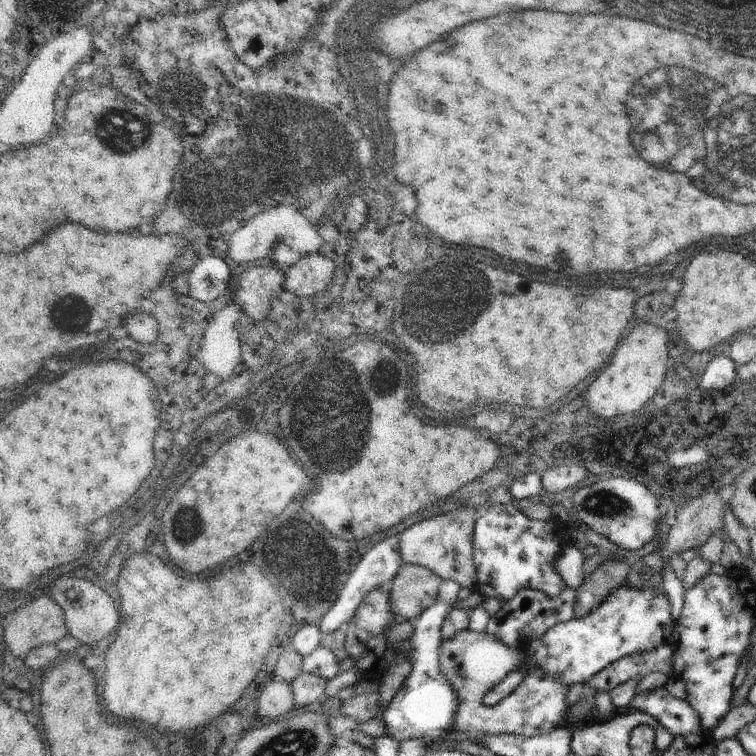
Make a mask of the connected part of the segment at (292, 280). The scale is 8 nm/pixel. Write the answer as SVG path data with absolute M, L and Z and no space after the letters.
M305 254L293 266L285 268L283 290L293 292L297 298L311 298L323 292L331 280L335 262L323 254Z

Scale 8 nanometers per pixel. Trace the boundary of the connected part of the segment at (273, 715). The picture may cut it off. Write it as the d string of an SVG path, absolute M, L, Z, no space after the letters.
M271 680L271 682L263 684L263 692L259 696L257 706L259 706L257 720L269 718L275 722L275 720L283 718L283 714L287 714L295 708L291 686L283 680Z

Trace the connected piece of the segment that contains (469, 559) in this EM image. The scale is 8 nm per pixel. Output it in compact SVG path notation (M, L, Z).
M459 508L449 514L433 516L421 520L399 534L399 558L401 566L421 566L443 580L457 582L461 588L475 590L477 574L473 566L473 528L475 528L475 508Z

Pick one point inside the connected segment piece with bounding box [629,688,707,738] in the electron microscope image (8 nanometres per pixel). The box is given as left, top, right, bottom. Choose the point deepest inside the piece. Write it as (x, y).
(677, 716)

